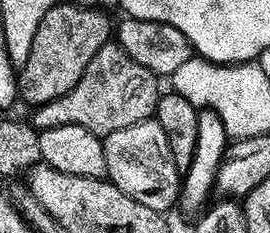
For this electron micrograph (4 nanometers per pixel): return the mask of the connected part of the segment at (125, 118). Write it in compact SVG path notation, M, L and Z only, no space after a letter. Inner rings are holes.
M109 42L100 47L98 54L94 54L94 58L90 58L90 66L86 66L82 78L78 78L78 86L74 86L74 90L62 94L62 98L54 98L54 102L39 105L33 111L36 113L30 117L30 123L37 130L73 124L82 126L94 135L103 138L114 134L114 130L122 130L122 126L134 126L134 122L153 119L156 115L156 103L162 95L162 87L160 88L159 83L161 84L161 81L155 72L134 62L134 58L130 58L130 54L126 54L118 43Z

